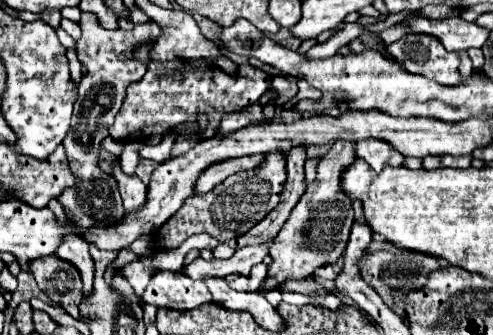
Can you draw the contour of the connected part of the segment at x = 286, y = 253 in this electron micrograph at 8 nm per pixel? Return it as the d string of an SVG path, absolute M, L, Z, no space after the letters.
M336 141L332 149L320 159L314 183L308 185L306 193L300 197L288 221L270 245L272 263L268 265L268 275L260 293L278 289L288 279L308 279L318 267L332 265L342 257L350 237L350 229L354 225L352 199L344 193L344 189L340 189L344 169L348 169L356 159L356 155L352 153L352 145L352 141Z

